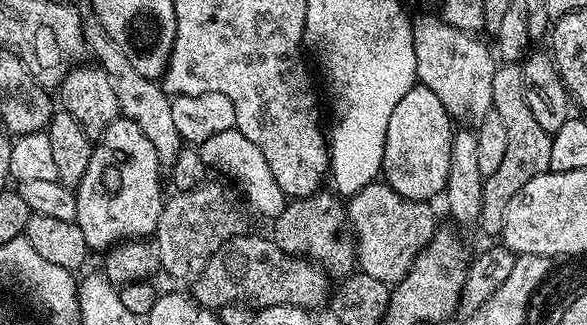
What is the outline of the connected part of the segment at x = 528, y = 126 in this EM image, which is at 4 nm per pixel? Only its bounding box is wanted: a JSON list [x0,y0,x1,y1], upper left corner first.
[479,62,553,238]

